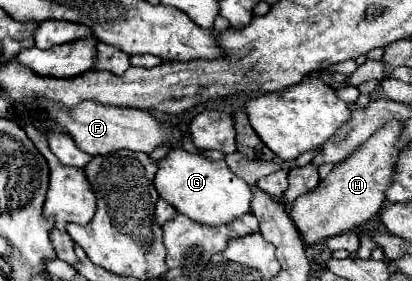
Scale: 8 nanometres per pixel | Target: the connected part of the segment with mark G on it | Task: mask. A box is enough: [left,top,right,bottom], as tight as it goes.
[155,148,251,226]

